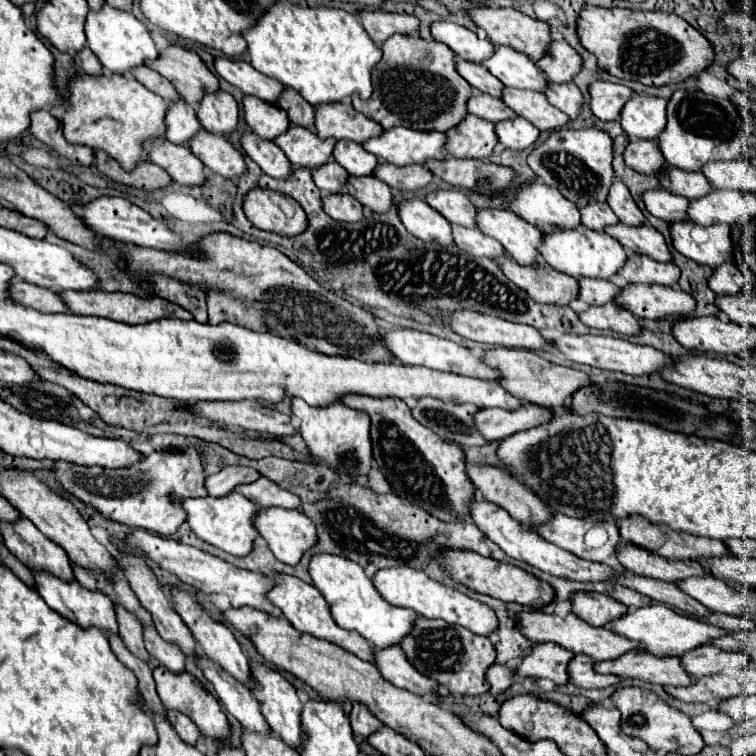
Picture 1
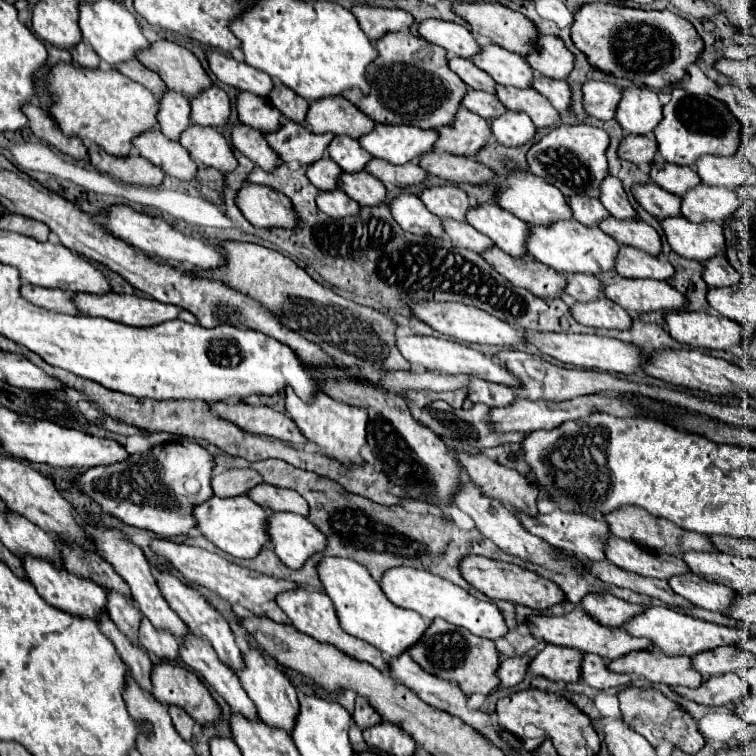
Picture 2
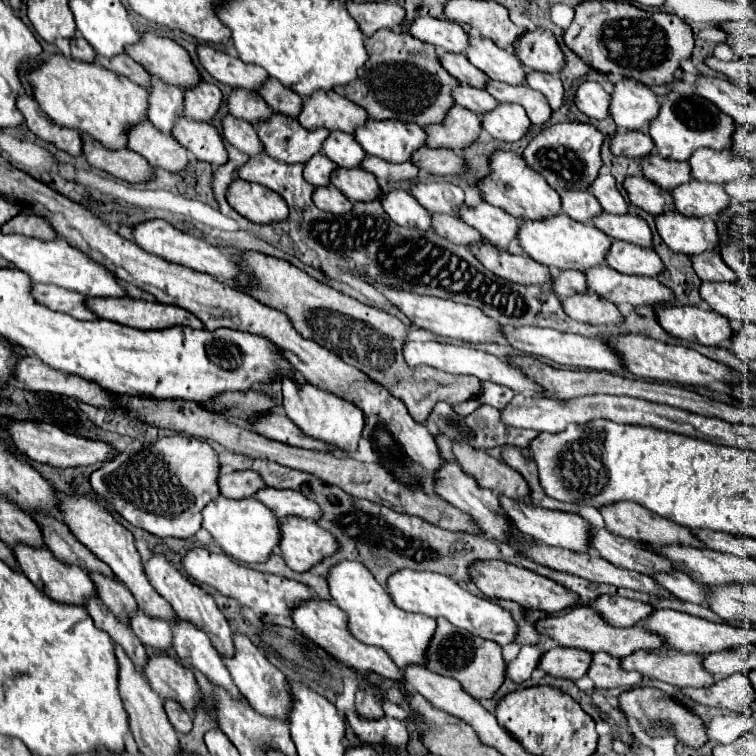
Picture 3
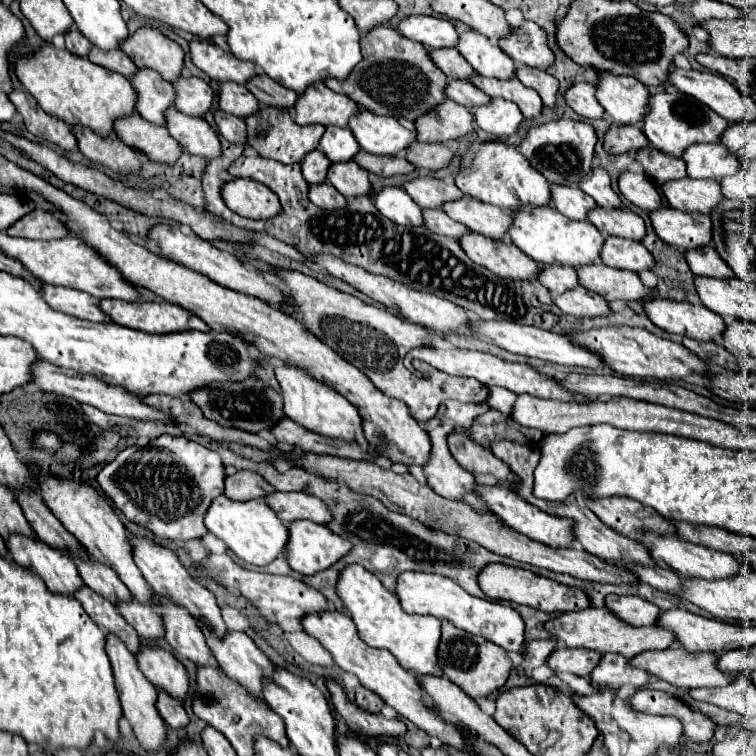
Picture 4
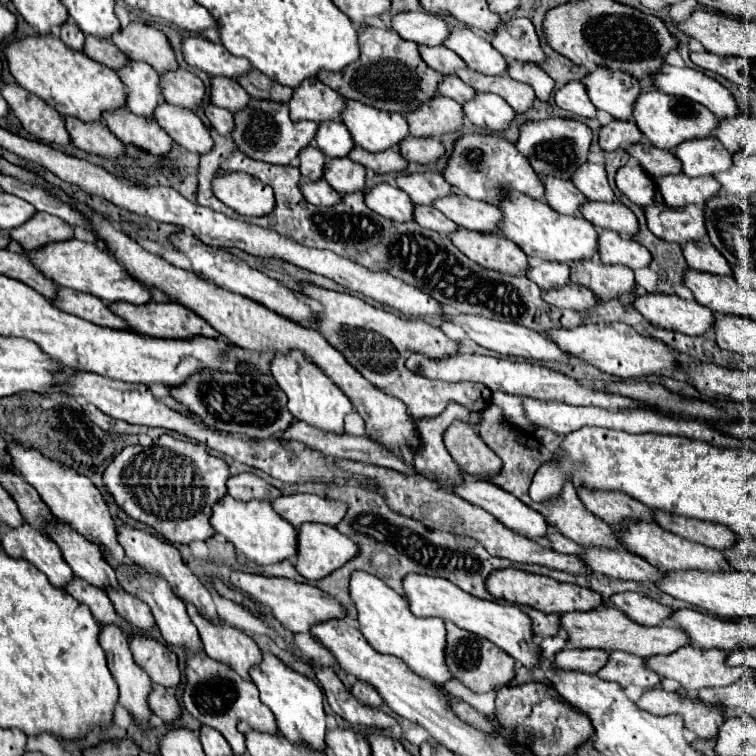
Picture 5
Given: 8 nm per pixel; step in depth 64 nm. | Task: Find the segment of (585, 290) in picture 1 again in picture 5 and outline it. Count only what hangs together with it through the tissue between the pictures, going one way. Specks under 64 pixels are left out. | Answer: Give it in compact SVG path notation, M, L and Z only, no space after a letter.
M530 260L530 266L528 270L524 272L526 278L530 278L532 282L536 282L542 290L548 290L548 288L560 288L568 282L570 278L570 272L568 272L568 264L560 264L560 262L534 262Z

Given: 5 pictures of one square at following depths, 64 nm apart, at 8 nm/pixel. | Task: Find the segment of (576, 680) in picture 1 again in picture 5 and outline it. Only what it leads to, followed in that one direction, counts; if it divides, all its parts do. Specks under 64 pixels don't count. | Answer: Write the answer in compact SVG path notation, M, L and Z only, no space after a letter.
M612 652L608 664L598 672L598 678L618 682L622 688L630 684L640 688L654 688L656 684L662 682L660 674L646 666L646 658L626 652Z

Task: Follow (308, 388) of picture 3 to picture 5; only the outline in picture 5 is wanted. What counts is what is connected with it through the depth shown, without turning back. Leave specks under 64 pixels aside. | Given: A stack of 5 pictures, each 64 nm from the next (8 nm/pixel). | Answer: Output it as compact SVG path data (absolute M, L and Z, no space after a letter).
M290 350L288 354L276 354L270 362L272 376L280 384L280 388L288 396L288 410L296 420L302 420L310 426L316 426L326 432L344 432L344 416L352 410L348 396L312 362L312 358L304 356L298 350Z

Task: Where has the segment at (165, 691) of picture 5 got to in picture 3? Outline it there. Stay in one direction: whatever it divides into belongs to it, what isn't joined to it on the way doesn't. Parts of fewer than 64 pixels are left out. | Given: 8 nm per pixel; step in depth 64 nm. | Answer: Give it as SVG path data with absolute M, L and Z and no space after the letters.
M164 698L164 710L166 710L166 716L168 716L170 724L176 728L176 732L186 734L186 732L192 730L192 716L180 704Z

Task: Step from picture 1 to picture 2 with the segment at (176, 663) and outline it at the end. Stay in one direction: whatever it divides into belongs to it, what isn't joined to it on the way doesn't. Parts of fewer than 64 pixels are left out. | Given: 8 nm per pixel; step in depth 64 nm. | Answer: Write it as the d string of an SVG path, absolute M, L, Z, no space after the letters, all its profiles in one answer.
M142 616L140 620L140 644L148 650L154 652L158 658L174 662L178 658L178 640L170 632L156 630L148 618Z

